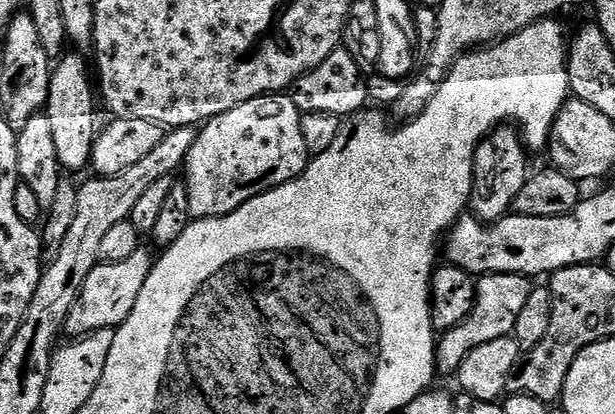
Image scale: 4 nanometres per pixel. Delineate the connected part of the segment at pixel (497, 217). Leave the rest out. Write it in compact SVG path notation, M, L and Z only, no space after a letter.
M511 128L493 130L480 142L475 150L475 176L471 180L471 195L467 201L470 217L490 224L500 222L512 213L517 192L525 188L529 177L527 157L529 154L522 137Z

